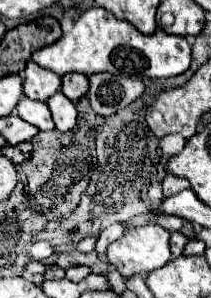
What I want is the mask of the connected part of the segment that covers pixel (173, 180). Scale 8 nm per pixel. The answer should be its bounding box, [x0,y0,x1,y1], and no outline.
[162,173,190,197]

